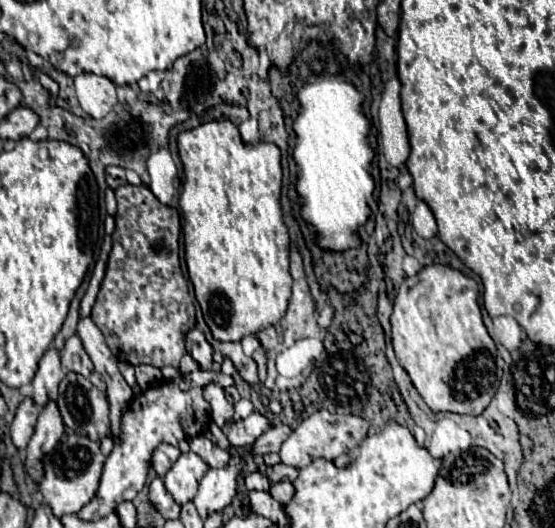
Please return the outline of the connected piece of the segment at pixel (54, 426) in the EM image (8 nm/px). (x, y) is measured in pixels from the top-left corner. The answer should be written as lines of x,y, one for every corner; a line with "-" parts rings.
46,404
38,416
36,432
28,444
28,458
26,458
26,472
28,476
38,482
44,474
42,458
54,450
60,436
64,434
64,422
58,410
58,404

